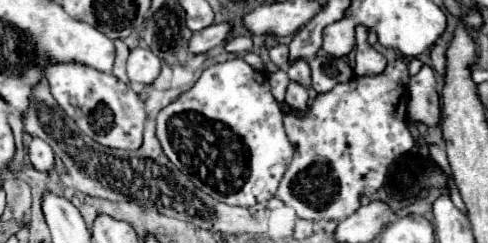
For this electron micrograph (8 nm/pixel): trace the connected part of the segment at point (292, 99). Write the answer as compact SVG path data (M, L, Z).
M290 81L288 83L288 89L286 89L286 103L294 111L304 111L306 109L306 103L308 103L306 87L300 85L300 83L296 83L296 81Z

